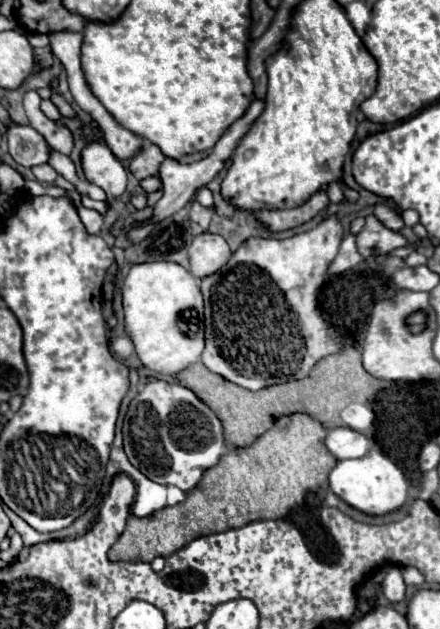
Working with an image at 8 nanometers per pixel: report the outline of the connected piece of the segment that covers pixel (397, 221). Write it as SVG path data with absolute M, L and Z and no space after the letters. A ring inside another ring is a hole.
M376 205L374 207L374 215L392 231L400 231L404 227L404 221L400 217L400 211L398 209L392 209L388 205Z

